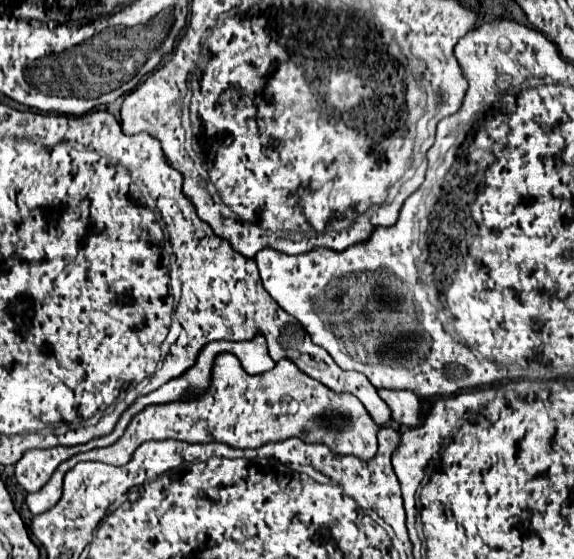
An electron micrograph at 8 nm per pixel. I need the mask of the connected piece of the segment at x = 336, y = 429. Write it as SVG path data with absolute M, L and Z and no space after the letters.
M223 352L219 356L215 356L215 364L211 368L211 384L205 392L197 394L195 398L187 400L187 402L167 402L167 404L151 404L145 410L141 410L139 414L133 416L133 420L129 422L127 430L123 432L123 436L107 446L107 448L95 448L83 454L77 454L75 458L69 458L67 462L63 462L63 466L59 466L55 470L55 474L51 476L51 480L37 492L27 494L27 506L33 514L43 514L45 510L53 508L59 498L61 498L61 484L63 484L63 476L67 470L71 470L77 462L81 460L97 460L97 462L105 462L105 464L113 464L113 466L121 466L127 464L131 454L147 440L185 440L185 442L223 442L229 444L233 448L259 448L267 442L279 442L279 440L287 440L291 436L301 438L303 442L309 444L325 444L329 446L335 454L343 454L343 456L357 456L361 460L373 460L377 450L379 450L379 442L377 442L377 434L379 434L379 426L373 422L373 418L369 416L369 412L365 410L365 406L351 394L347 392L333 392L327 390L327 386L323 386L321 382L309 378L299 366L295 366L289 360L279 360L275 364L273 370L265 372L265 374L257 374L251 376L243 370L241 362L229 354Z

